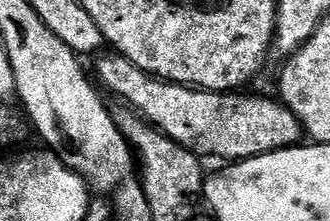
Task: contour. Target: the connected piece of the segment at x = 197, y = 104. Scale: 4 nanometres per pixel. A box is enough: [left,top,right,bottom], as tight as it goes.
[93,51,304,163]

